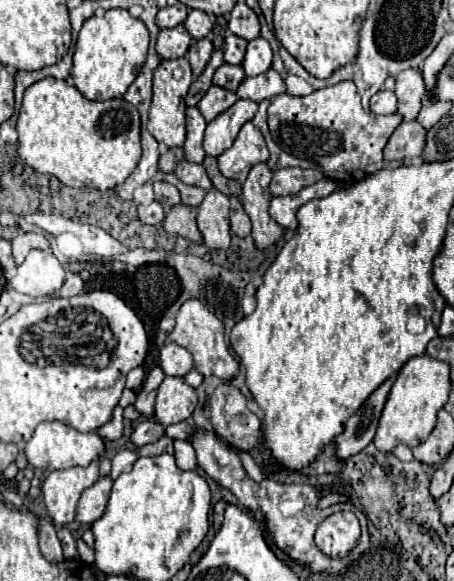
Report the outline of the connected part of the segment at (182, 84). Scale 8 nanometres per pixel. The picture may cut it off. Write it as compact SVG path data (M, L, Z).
M182 59L174 61L162 61L154 73L154 97L150 107L150 121L148 131L154 135L158 143L164 143L166 147L182 147L186 141L186 105L184 99L188 95L188 89L192 85L192 69L190 63Z

